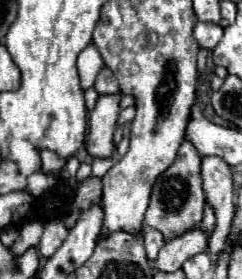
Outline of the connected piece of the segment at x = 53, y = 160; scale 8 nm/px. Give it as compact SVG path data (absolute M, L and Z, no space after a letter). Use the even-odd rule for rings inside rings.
M43 150L41 160L43 160L43 172L53 172L53 174L59 174L61 166L65 164L65 160L57 158L55 152L51 152L51 150Z

